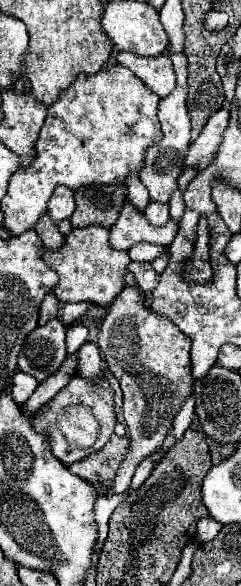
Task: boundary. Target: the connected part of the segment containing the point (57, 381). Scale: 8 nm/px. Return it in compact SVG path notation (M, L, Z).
M78 352L68 356L64 360L64 364L60 366L60 370L56 374L52 374L48 380L44 380L42 384L38 384L36 392L30 396L30 400L24 404L24 412L28 416L32 416L38 408L42 408L52 396L56 396L76 374L76 364L78 364Z

